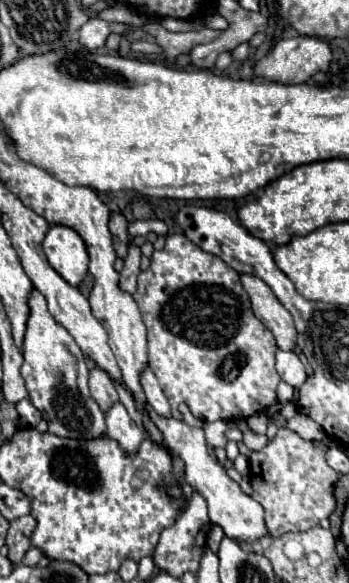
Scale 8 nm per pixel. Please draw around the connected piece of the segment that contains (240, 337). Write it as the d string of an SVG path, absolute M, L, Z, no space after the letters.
M174 233L174 235L168 235L166 237L166 245L162 251L154 251L152 253L152 263L150 263L150 269L148 271L142 271L138 275L138 289L134 293L134 301L138 303L140 311L142 311L142 321L148 329L148 365L150 369L154 371L170 407L172 407L172 417L174 419L182 419L182 413L178 411L178 405L180 403L186 403L192 411L194 417L198 417L200 421L218 421L218 419L224 419L224 421L242 421L254 413L262 413L266 407L274 405L278 399L276 399L276 385L280 381L280 375L276 373L274 369L274 353L276 353L276 341L274 341L274 335L272 331L268 331L268 327L264 327L252 313L252 307L250 307L250 301L248 301L248 295L240 283L240 277L238 273L228 267L220 257L212 255L212 253L206 253L202 251L200 247L196 247L186 235L182 233Z

